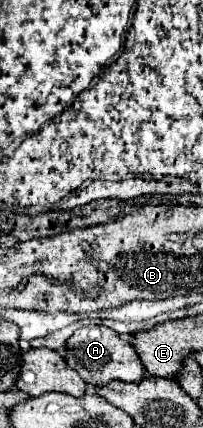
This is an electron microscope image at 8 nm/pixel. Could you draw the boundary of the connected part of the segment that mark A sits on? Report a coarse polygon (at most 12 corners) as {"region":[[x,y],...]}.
{"region":[[86,325],[66,363],[94,387],[140,383],[142,363],[116,331]]}

